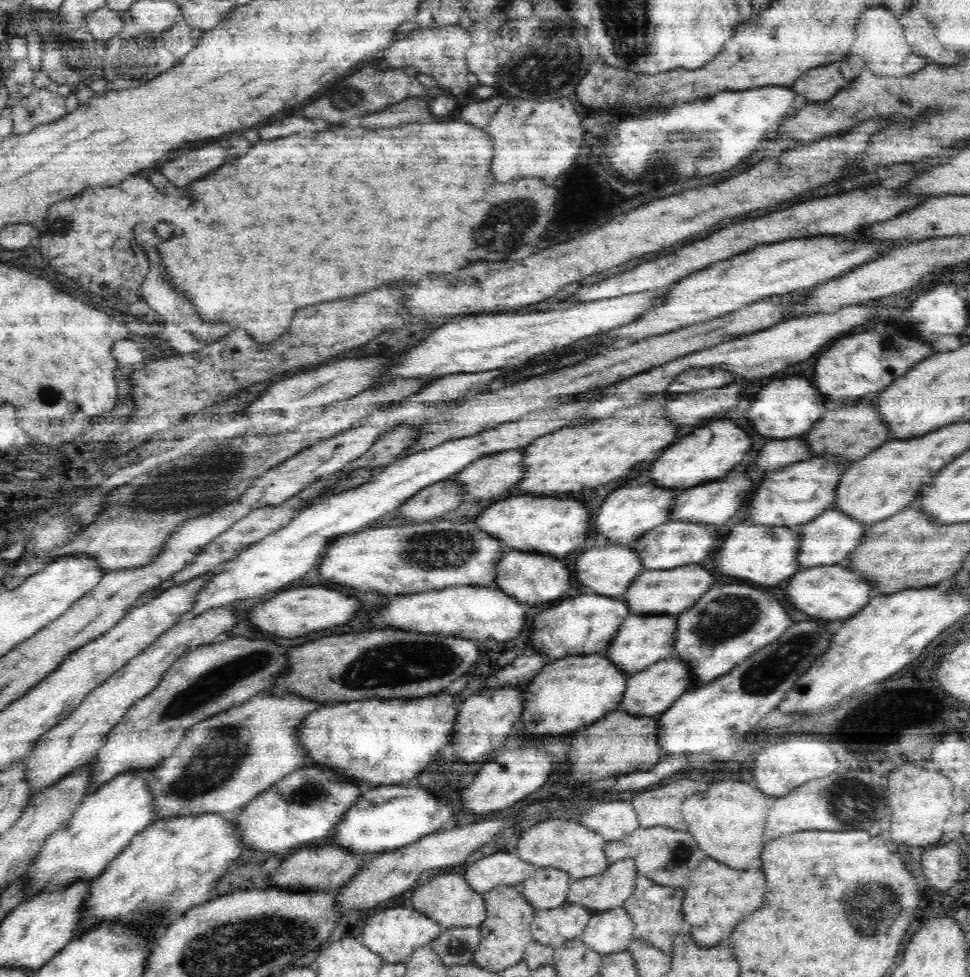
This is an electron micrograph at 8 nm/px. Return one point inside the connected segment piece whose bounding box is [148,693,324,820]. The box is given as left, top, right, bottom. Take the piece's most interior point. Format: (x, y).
(225, 761)

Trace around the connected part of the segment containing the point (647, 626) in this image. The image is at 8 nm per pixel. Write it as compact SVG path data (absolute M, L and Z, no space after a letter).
M630 613L620 625L612 644L608 646L606 657L622 669L626 674L638 671L656 664L658 661L669 659L675 655L674 638L676 636L675 615L637 615Z

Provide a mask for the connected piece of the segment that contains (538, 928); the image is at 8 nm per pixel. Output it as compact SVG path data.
M572 903L554 909L535 909L531 924L533 941L555 946L580 938L594 913L588 907Z

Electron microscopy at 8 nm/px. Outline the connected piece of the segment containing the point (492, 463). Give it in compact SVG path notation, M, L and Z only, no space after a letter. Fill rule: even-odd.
M518 450L484 456L456 473L455 482L462 487L466 498L484 500L514 490L523 475L523 452Z

